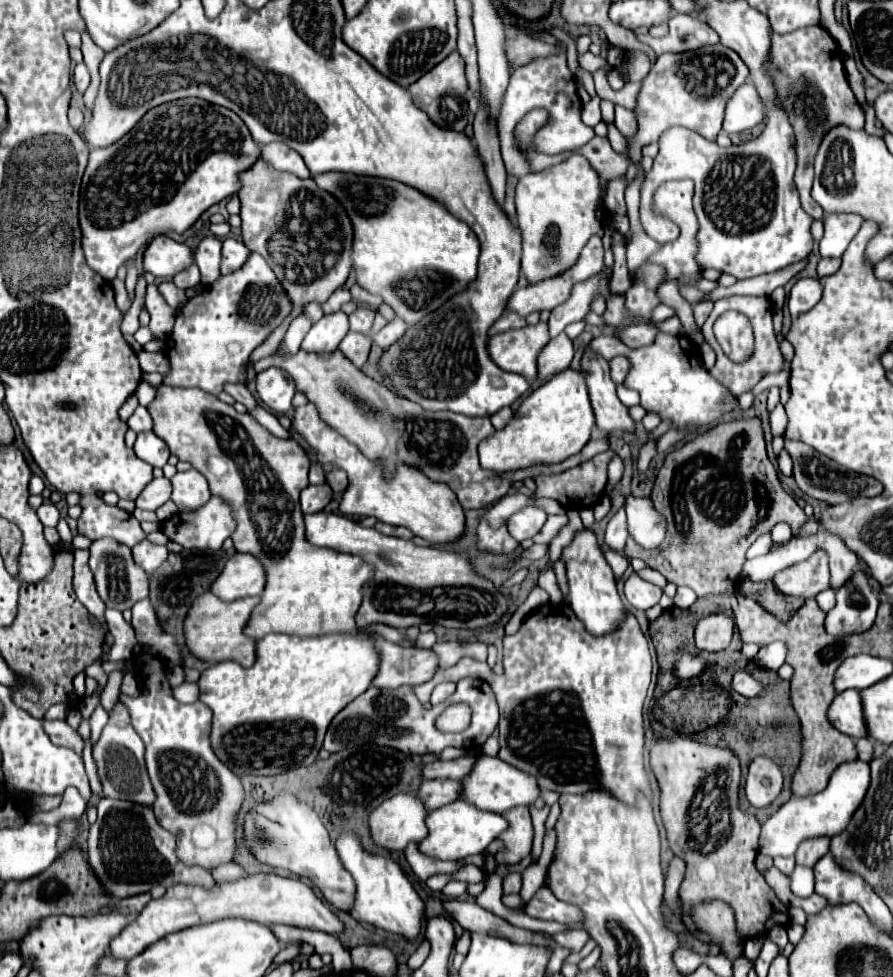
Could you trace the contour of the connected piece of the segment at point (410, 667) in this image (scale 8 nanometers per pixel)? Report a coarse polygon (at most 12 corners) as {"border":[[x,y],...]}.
{"border":[[382,640],[378,688],[418,686],[436,674],[434,650]]}

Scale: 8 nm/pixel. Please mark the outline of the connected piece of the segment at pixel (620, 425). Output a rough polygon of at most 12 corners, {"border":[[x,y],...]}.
{"border":[[584,350],[596,426],[606,434],[632,434],[636,422],[616,396],[610,366]]}

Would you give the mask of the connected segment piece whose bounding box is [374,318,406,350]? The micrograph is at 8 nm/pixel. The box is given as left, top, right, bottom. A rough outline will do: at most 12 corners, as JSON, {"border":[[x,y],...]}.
{"border":[[400,318],[374,334],[382,350],[388,350],[406,332]]}

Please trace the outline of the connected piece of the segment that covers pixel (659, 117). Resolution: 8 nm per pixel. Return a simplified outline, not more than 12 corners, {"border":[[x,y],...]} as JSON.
{"border":[[722,44],[660,56],[638,94],[636,162],[672,126],[716,140],[746,82]]}

